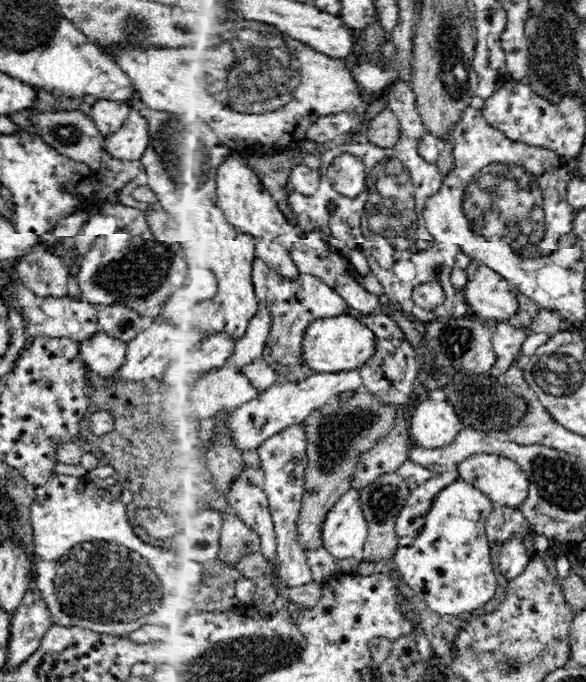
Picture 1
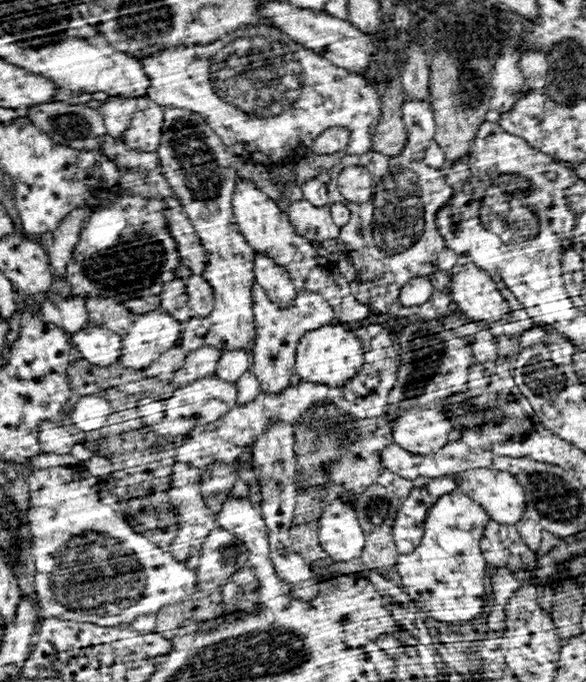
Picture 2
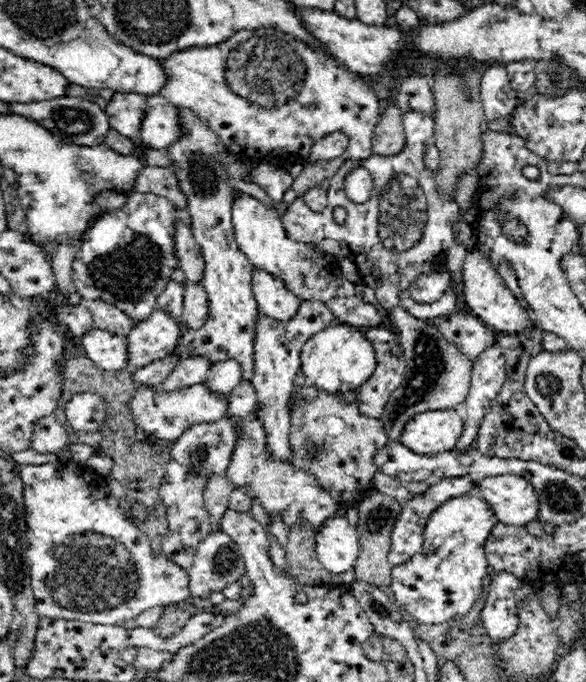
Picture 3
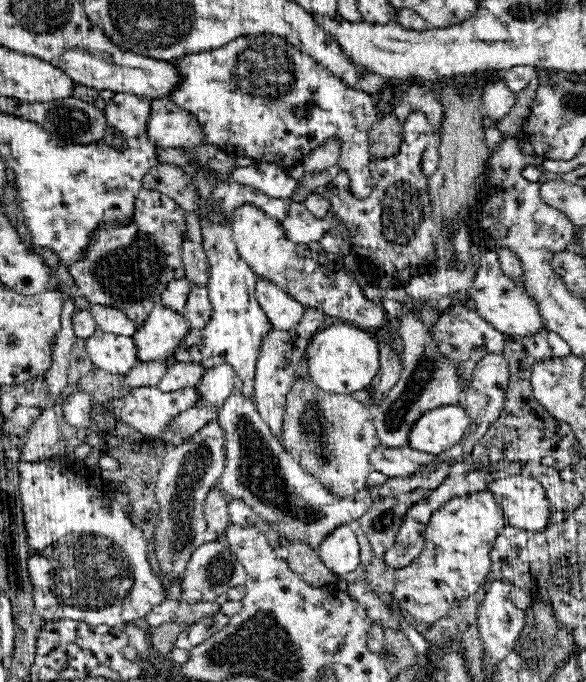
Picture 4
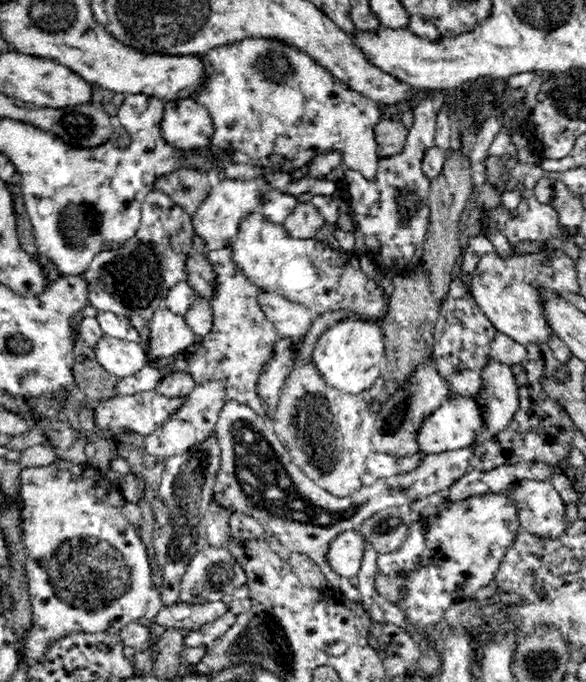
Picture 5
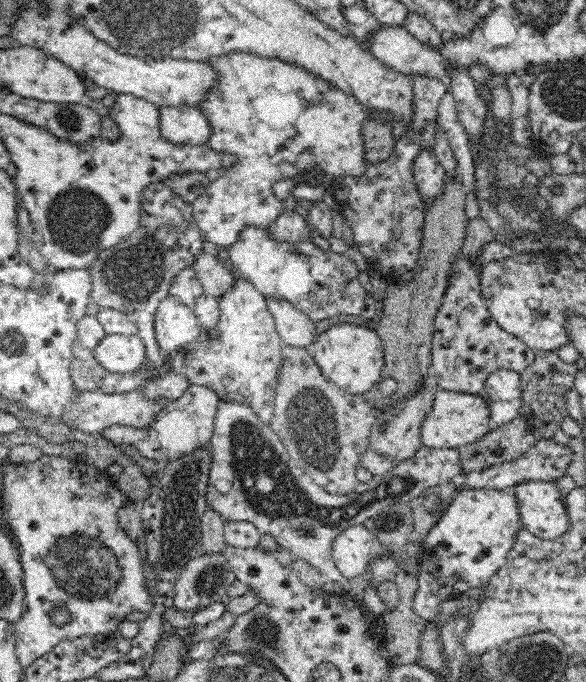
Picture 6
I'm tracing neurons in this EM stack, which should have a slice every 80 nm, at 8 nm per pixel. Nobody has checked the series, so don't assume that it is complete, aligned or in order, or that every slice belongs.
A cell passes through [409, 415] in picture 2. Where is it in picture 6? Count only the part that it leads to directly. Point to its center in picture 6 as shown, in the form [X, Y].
[457, 419]

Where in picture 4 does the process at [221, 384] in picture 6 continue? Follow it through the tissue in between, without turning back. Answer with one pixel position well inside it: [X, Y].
[237, 327]

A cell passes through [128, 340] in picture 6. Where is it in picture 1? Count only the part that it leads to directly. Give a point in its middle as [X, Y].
[105, 354]

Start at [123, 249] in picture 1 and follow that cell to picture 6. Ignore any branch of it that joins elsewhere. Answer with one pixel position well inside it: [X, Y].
[133, 277]

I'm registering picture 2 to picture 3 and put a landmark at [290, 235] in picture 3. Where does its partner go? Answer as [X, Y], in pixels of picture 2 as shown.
[292, 231]

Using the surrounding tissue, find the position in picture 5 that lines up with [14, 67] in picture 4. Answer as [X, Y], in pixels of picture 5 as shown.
[26, 73]

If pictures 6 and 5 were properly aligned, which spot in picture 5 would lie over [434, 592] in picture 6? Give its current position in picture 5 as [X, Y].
[435, 595]

